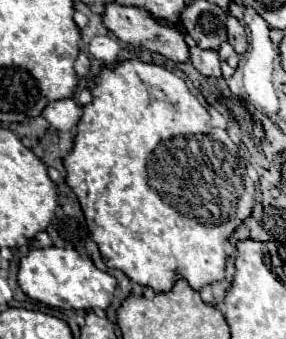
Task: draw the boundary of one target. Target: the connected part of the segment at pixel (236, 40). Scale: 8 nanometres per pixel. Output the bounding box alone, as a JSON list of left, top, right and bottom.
[228,17,248,55]

